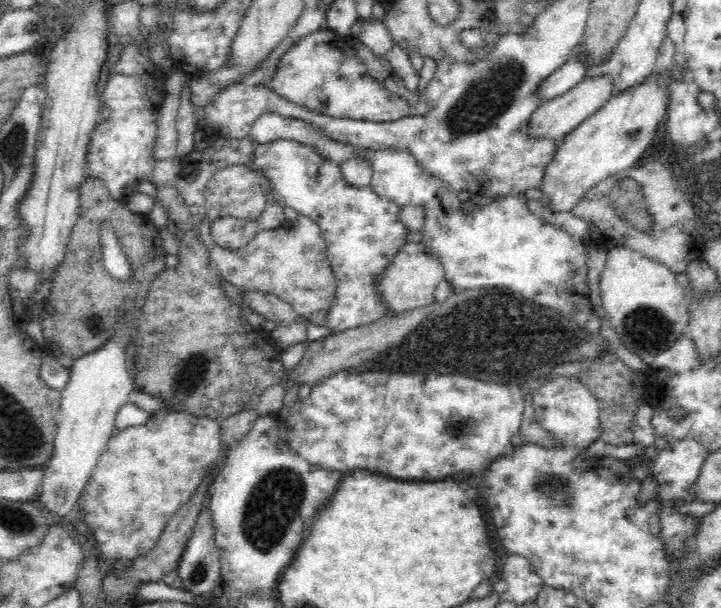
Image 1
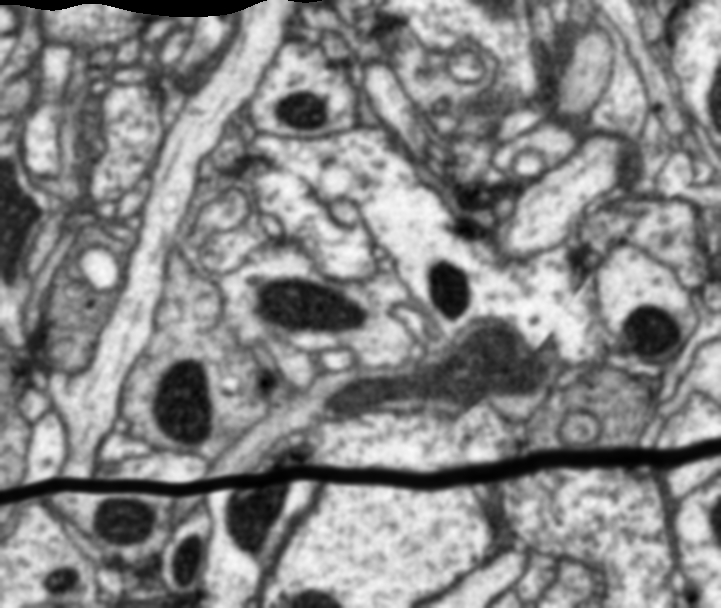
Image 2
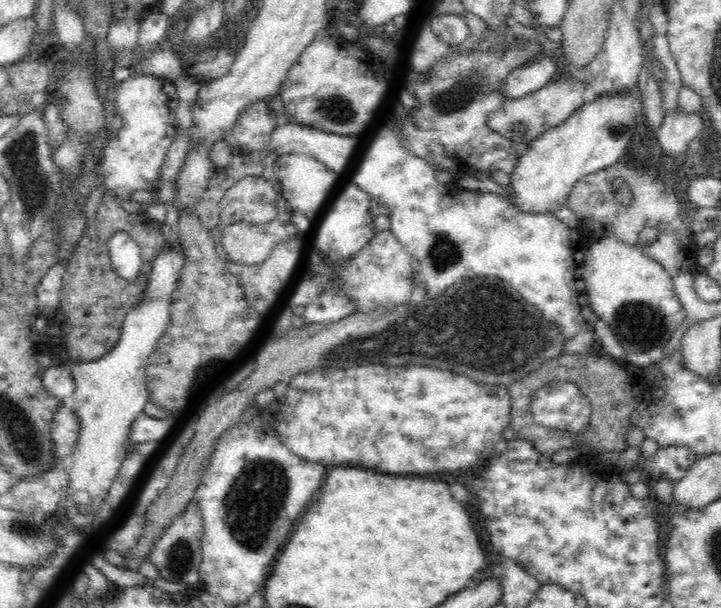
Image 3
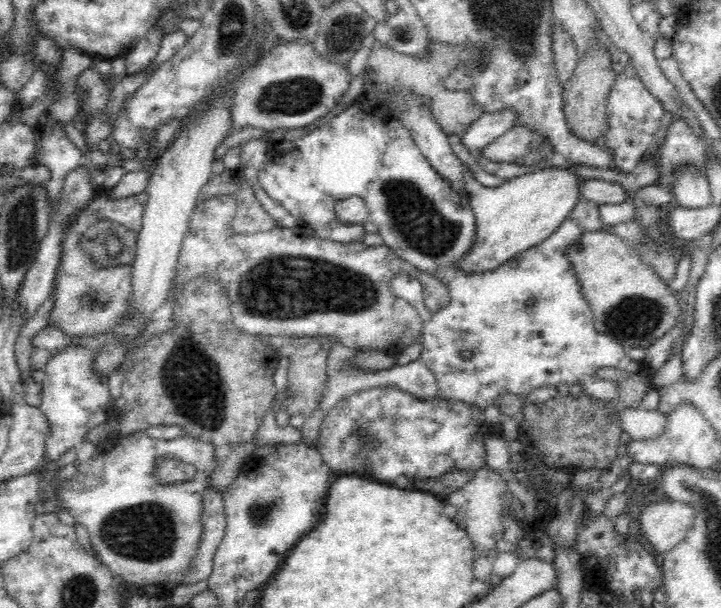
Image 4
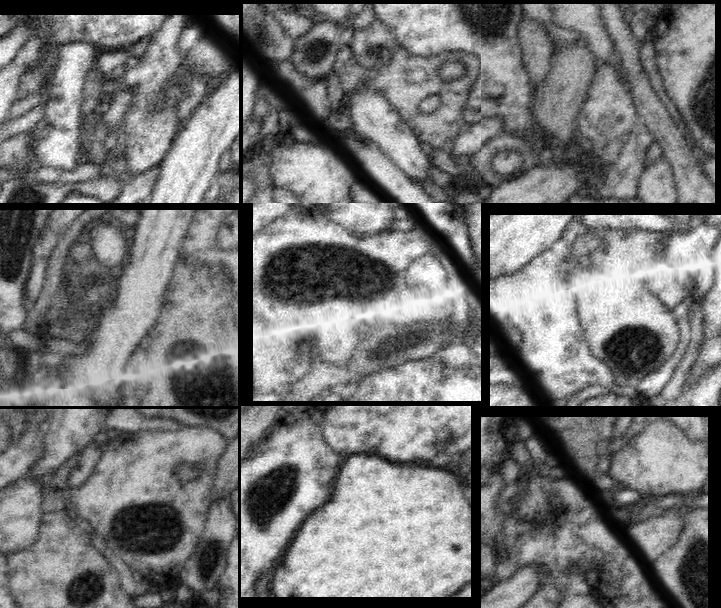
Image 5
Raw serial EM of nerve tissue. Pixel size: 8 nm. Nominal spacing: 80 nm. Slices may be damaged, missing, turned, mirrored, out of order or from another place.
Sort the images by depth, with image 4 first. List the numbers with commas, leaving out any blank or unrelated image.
4, 5, 2, 3, 1

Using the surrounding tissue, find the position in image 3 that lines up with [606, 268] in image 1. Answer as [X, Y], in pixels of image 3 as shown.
[599, 264]

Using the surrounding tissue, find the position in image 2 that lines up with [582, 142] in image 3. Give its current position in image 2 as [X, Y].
[587, 170]

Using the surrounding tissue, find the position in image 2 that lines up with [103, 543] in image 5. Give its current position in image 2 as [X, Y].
[82, 536]

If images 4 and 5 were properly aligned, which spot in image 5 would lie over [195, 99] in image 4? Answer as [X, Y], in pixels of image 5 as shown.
[207, 97]

